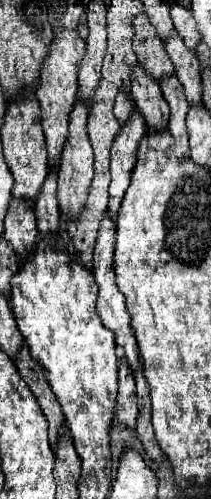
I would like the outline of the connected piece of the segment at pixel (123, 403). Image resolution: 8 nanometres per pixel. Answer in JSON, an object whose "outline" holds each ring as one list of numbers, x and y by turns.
{"outline":[[120,358,118,370,118,398,116,398,116,422,128,428,136,426,138,404,136,404,136,388,134,374,124,358]]}

